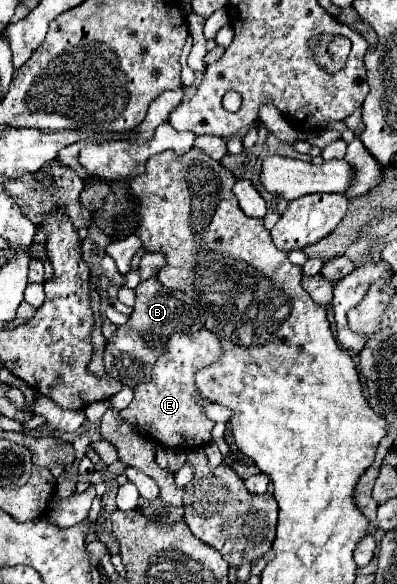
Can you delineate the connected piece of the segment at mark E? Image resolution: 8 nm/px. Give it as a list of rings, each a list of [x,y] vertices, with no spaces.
[[[199,330],[195,334],[179,334],[175,332],[167,340],[165,354],[153,366],[153,378],[147,384],[133,388],[131,404],[121,410],[121,420],[135,428],[133,432],[145,436],[147,440],[161,446],[181,446],[181,449],[193,449],[211,442],[213,420],[207,418],[203,408],[197,404],[201,392],[195,386],[195,372],[207,368],[221,356],[221,342],[213,332]]]

